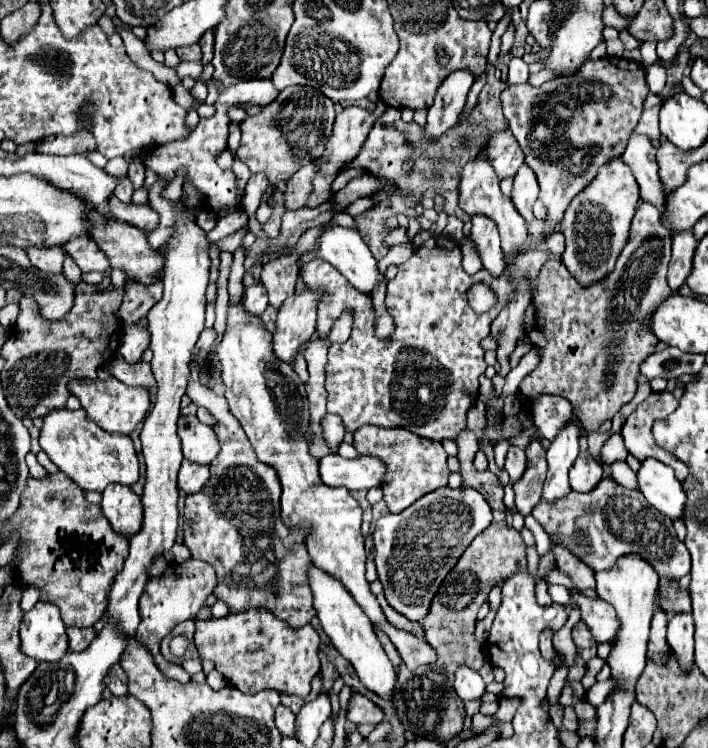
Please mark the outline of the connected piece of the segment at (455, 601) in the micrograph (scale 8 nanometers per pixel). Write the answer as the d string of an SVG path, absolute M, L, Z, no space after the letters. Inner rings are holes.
M493 514L493 522L489 530L483 530L465 550L465 554L459 558L457 566L447 574L445 582L439 586L437 596L433 598L433 608L429 610L423 628L425 628L425 640L431 642L433 648L437 648L437 662L443 660L443 664L455 666L469 666L473 670L479 670L485 662L485 648L475 640L475 622L479 608L487 602L489 590L505 578L525 572L527 570L527 558L525 558L525 542L521 540L519 532L509 528L505 522L505 514Z

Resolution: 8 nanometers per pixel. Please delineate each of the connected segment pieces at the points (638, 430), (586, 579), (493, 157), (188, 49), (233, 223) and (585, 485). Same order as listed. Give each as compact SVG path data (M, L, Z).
M651 392L647 400L643 400L635 412L627 418L623 424L621 436L625 440L625 448L629 450L631 456L635 456L639 462L647 458L655 458L675 470L677 480L685 480L689 474L689 468L677 460L671 452L659 448L653 438L653 422L655 420L666 418L669 414L675 412L679 406L679 400L673 396L672 392Z
M557 546L555 550L555 558L557 558L557 568L561 572L565 572L579 590L585 590L589 586L595 586L595 578L593 578L593 570L581 562L575 554L571 554L567 548Z
M509 130L491 136L485 144L485 154L499 178L515 176L517 170L525 164L525 154Z
M193 44L193 46L185 46L181 50L175 50L179 60L183 62L191 62L191 60L201 60L201 50L199 50L199 44Z
M245 210L235 212L231 216L225 216L225 218L217 220L217 226L211 232L207 232L207 238L209 238L209 242L217 242L217 240L241 230L241 228L247 228L247 224L249 224L247 212Z
M583 452L579 454L579 458L575 460L573 468L569 470L569 482L571 482L571 488L575 492L581 492L581 494L587 494L591 492L599 480L603 476L603 464L595 462L589 452Z

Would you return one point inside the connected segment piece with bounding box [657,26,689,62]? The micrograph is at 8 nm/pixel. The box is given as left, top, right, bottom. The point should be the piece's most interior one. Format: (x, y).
(667, 50)

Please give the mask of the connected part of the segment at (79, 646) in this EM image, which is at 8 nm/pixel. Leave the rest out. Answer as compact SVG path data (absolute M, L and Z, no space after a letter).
M67 628L67 636L69 636L69 646L73 652L81 652L85 648L89 648L89 644L95 638L95 630L93 628L85 628L85 630L77 630L77 628Z

